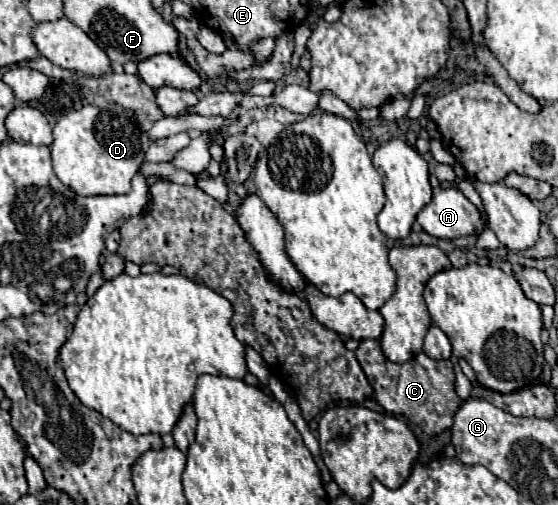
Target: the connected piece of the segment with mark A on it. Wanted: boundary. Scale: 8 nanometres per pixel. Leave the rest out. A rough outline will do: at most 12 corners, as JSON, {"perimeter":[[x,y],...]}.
{"perimeter":[[450,186],[422,208],[436,238],[478,236],[486,220]]}

